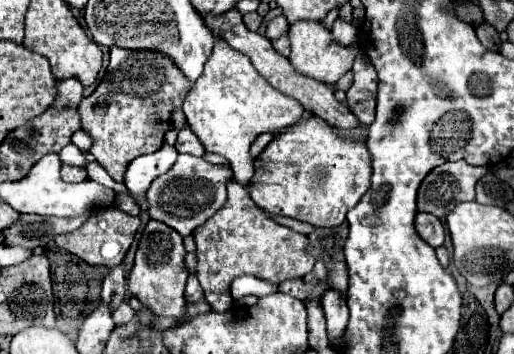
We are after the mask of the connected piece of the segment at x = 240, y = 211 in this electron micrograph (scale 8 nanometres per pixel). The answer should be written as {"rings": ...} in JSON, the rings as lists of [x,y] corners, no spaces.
{"rings":[[[236,181],[228,183],[226,205],[194,231],[194,241],[198,257],[196,277],[204,289],[206,301],[220,313],[228,311],[234,303],[230,297],[230,281],[234,277],[256,275],[272,283],[282,283],[286,279],[306,277],[316,263],[316,257],[308,253],[308,237],[274,223]]]}

